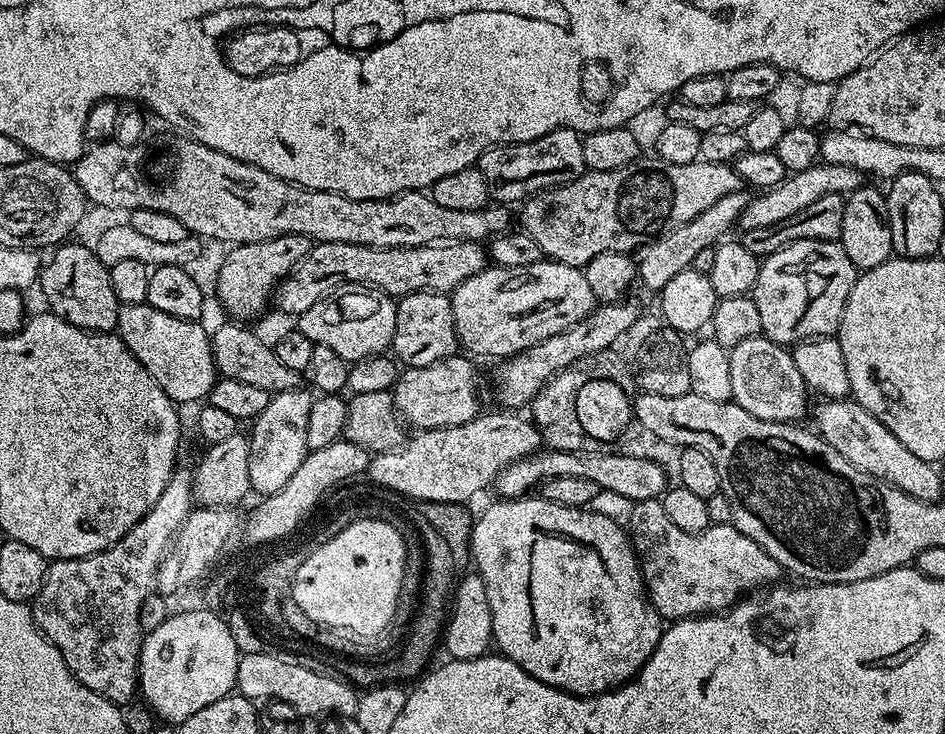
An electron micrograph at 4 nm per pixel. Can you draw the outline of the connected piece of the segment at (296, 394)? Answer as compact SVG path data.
M299 387L275 393L262 414L251 423L253 432L248 436L251 446L250 480L253 491L260 496L282 490L310 451L306 442L306 427L314 396L305 390Z

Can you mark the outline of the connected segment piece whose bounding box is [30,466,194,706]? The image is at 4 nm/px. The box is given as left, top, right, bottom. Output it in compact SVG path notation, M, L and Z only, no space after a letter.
M184 466L177 467L172 473L170 482L166 486L166 490L162 490L162 498L158 498L158 502L154 502L154 506L145 514L134 527L125 534L121 540L114 542L106 550L95 552L89 556L82 558L70 558L69 560L54 560L49 563L48 573L42 582L42 590L38 590L36 597L30 602L32 610L32 621L36 627L40 629L40 633L52 643L62 654L62 658L66 662L66 666L78 678L78 682L82 682L82 686L86 686L90 690L94 690L94 694L98 694L102 698L106 698L111 704L117 706L125 706L135 697L138 692L140 683L140 645L142 643L142 631L140 632L140 611L144 608L144 603L148 600L148 595L153 595L156 587L156 572L160 569L161 563L169 551L170 545L179 532L180 527L186 522L186 518L194 511L194 476L191 471L188 472Z

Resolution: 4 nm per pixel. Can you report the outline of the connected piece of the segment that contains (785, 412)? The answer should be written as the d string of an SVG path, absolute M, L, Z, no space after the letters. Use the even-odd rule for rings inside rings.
M761 334L754 338L746 338L746 342L738 342L728 352L730 362L730 390L732 400L742 406L742 410L750 410L754 418L762 418L779 424L800 422L804 415L809 415L807 408L810 389L798 374L798 366L794 366L791 351L783 344L776 344Z

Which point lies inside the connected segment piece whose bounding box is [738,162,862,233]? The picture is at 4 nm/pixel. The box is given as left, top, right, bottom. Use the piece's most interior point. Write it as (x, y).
(800, 189)

